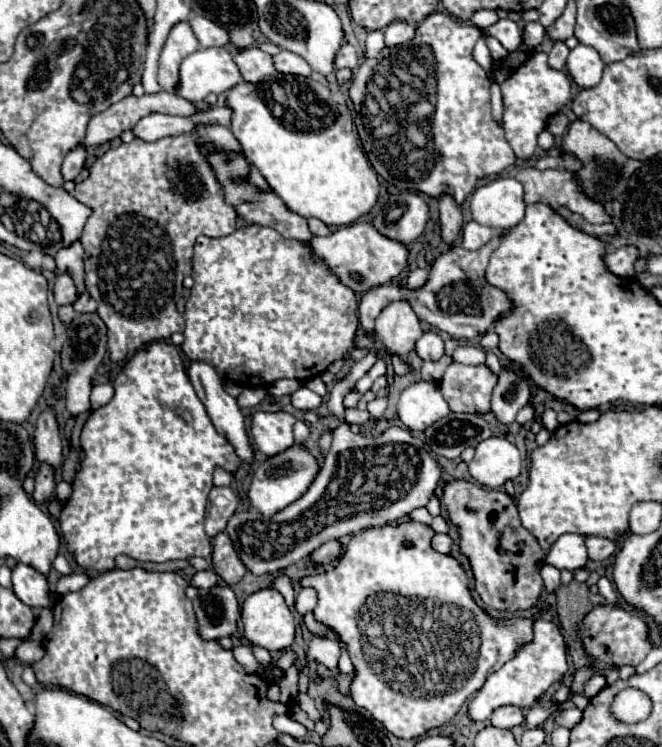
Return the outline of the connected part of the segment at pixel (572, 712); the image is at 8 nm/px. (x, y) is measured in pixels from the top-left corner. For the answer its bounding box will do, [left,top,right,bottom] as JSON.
[555,708,581,728]

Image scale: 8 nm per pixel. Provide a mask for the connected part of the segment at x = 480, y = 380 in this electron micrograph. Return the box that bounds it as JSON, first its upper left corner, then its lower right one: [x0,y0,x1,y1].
[439,362,497,414]

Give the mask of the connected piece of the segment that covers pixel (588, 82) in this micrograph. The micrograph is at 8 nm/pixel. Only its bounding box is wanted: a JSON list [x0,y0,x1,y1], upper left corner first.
[567,44,603,88]

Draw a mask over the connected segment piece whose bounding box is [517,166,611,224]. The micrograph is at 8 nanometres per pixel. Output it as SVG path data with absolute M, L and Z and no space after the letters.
M523 168L517 172L517 180L523 184L525 188L525 204L537 204L543 202L547 206L551 206L553 210L565 206L571 212L581 214L587 222L591 224L603 224L603 222L611 222L611 216L607 214L605 206L599 202L593 202L593 198L589 198L575 182L573 174L569 170L537 170L537 168Z

